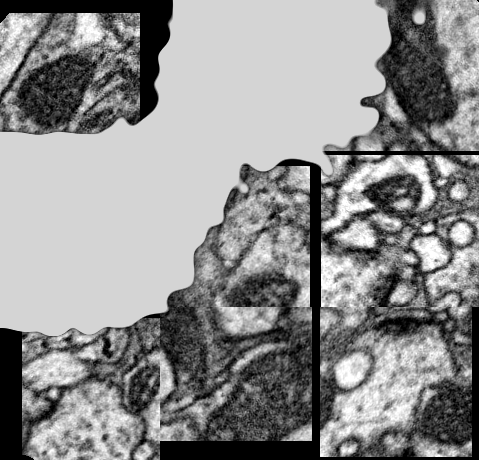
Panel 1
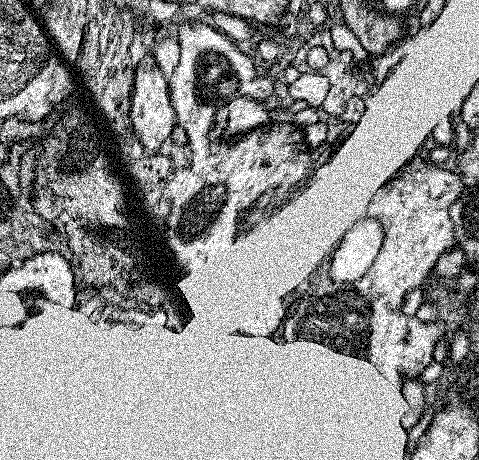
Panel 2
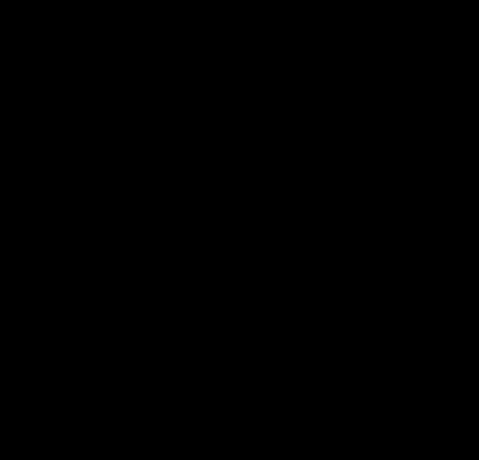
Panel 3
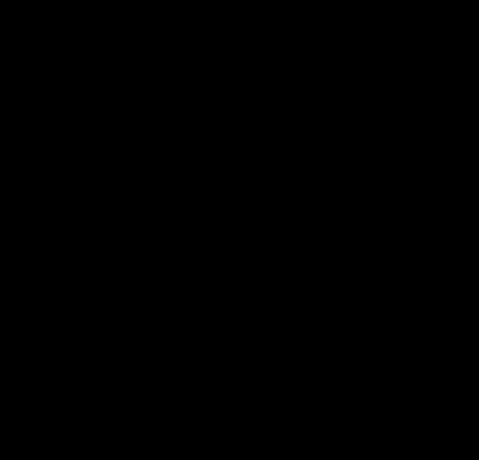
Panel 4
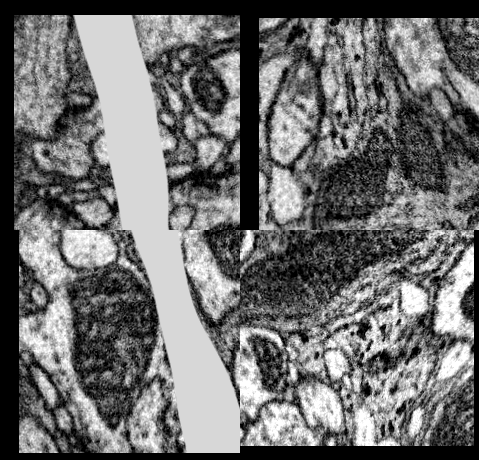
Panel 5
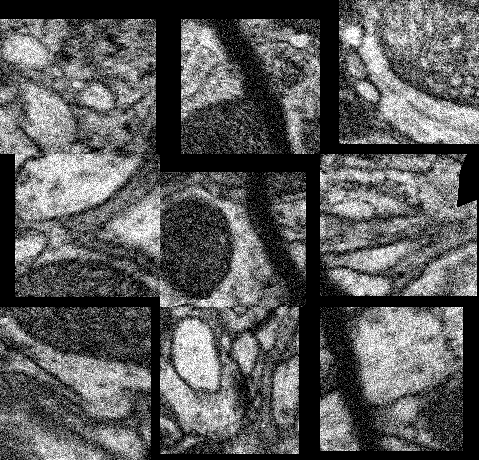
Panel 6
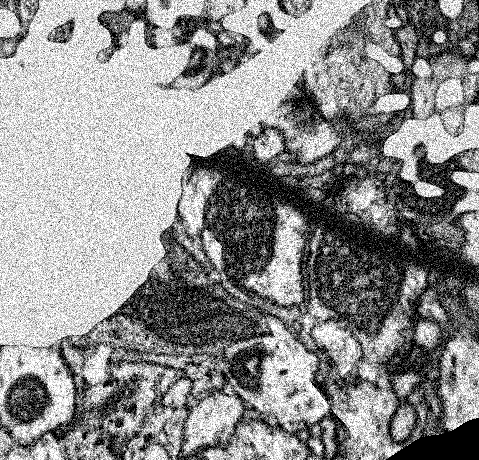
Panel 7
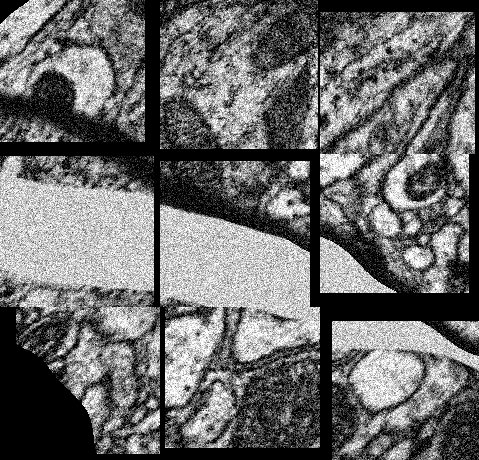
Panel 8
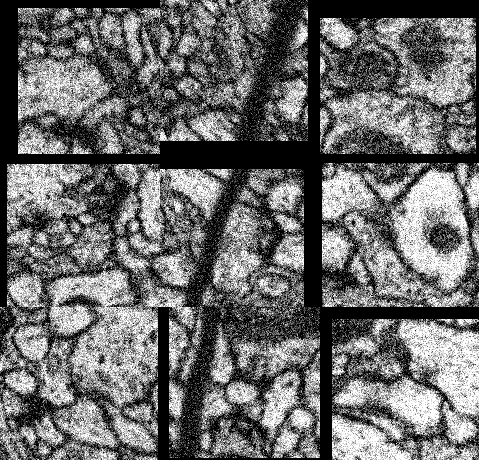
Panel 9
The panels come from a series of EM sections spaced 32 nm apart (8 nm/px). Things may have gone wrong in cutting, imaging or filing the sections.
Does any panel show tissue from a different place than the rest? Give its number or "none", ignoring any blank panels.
9

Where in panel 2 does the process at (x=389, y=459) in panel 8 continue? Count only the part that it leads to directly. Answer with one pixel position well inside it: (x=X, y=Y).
(x=453, y=264)

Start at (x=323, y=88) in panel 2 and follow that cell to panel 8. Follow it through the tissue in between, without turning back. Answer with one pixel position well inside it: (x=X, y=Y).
(x=418, y=258)

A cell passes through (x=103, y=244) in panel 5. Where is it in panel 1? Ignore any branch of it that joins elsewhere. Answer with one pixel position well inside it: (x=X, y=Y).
(x=350, y=371)

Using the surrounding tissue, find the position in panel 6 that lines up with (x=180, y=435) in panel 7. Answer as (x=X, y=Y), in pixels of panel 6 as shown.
(x=48, y=89)

